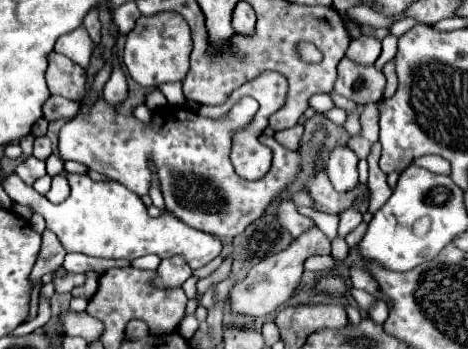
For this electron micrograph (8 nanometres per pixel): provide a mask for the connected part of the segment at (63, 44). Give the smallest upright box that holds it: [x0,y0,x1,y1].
[55,28,91,66]

